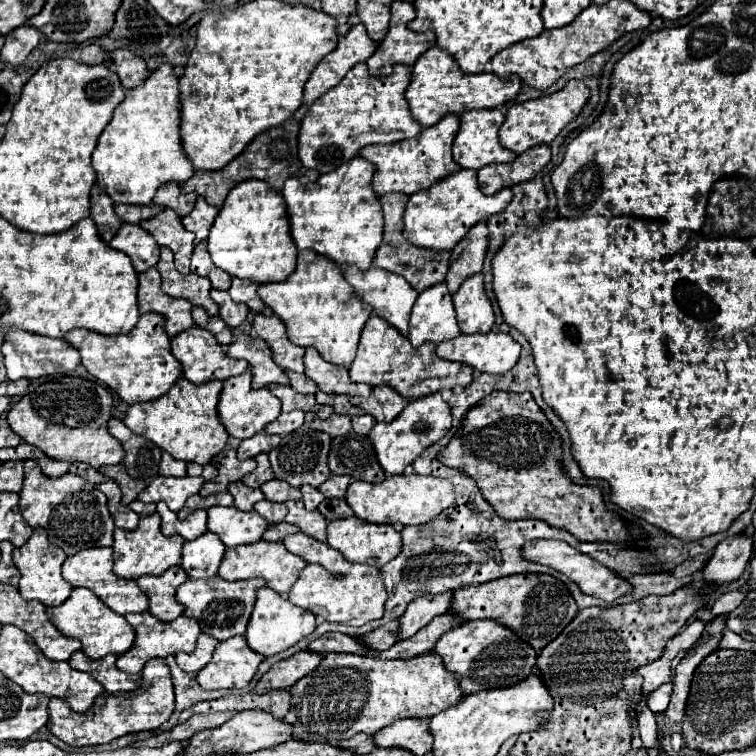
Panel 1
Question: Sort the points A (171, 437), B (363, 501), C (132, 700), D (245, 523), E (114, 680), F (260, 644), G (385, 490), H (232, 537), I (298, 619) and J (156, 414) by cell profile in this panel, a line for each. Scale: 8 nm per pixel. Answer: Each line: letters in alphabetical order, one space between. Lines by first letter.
A J
B G
C
D H
E
F I

